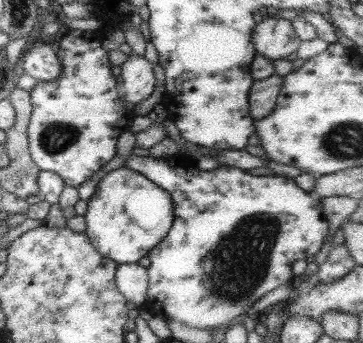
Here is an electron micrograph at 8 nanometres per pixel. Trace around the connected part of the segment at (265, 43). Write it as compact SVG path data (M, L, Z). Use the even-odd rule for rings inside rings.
M269 16L256 24L252 36L258 54L272 61L285 59L297 52L301 41L294 32L292 21L275 16Z

